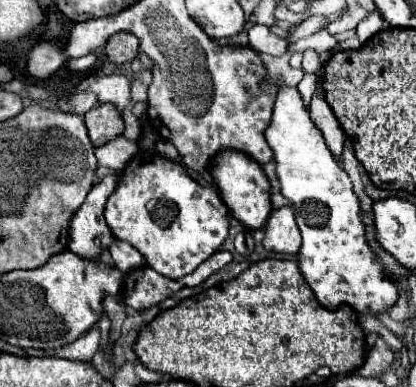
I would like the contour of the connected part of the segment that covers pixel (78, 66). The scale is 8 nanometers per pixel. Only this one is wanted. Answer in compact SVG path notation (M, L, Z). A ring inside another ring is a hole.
M89 53L89 55L85 55L85 57L79 57L79 59L71 59L69 63L67 63L67 69L69 71L87 71L87 69L91 69L93 65L95 65L95 55L93 53Z

